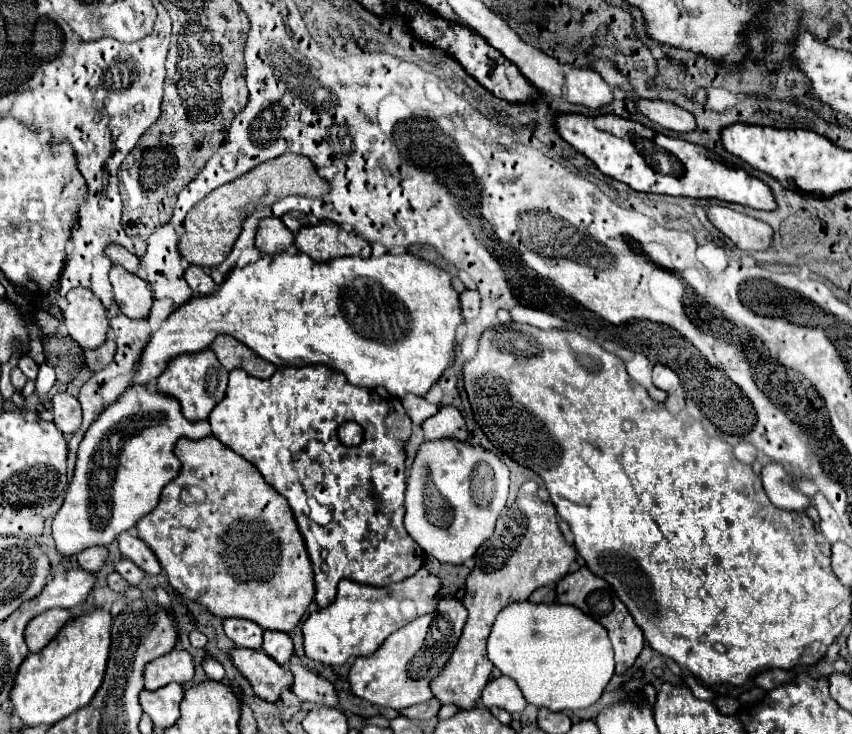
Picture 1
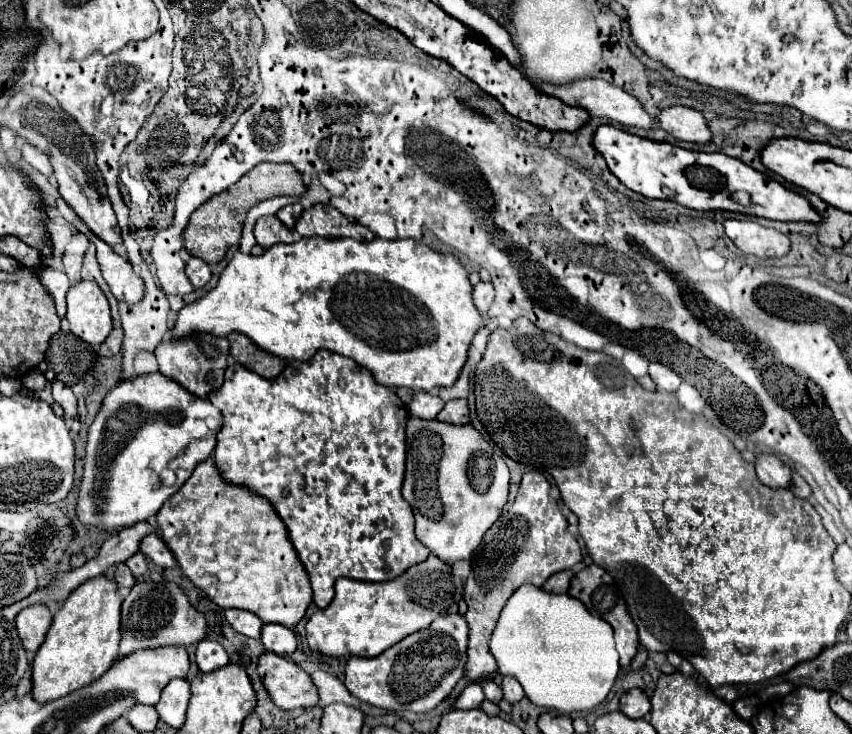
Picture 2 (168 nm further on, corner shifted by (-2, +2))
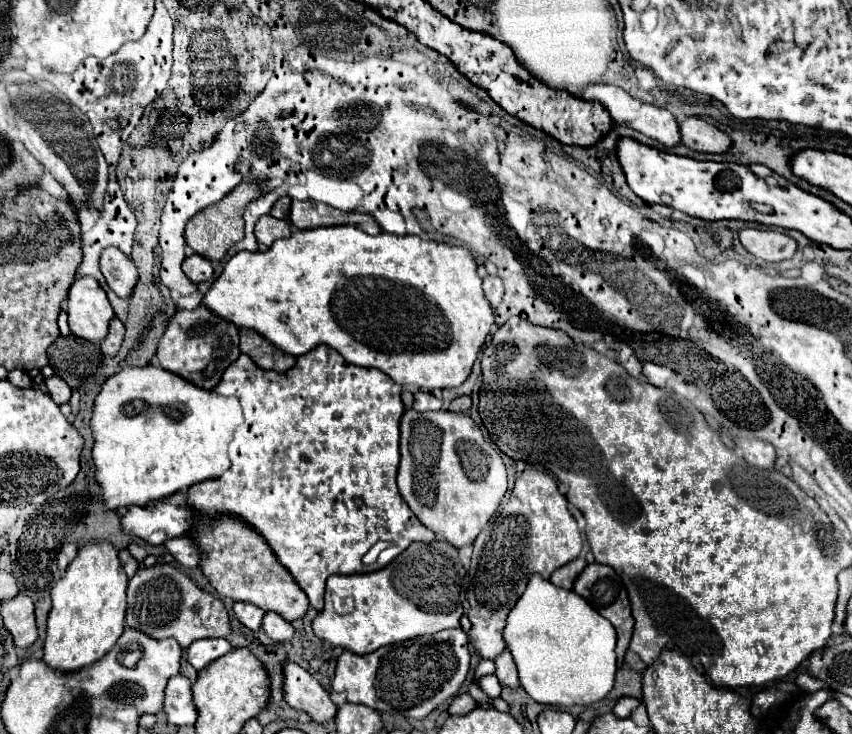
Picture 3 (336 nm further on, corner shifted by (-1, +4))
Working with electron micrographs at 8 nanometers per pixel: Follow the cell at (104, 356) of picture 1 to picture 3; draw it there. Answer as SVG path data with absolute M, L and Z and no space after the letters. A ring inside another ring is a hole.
M112 318L110 320L110 332L100 346L102 354L104 356L116 356L120 346L122 346L122 340L124 340L124 324L118 318Z

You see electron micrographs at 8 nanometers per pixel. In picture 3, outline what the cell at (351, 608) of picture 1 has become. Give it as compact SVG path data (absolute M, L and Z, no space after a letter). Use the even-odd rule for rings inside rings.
M434 540L430 544L416 542L408 546L398 558L394 558L388 566L376 572L368 574L348 574L348 576L330 576L326 582L326 606L312 622L314 634L334 646L342 646L346 650L352 650L354 654L370 654L372 650L378 650L380 646L410 640L416 636L432 636L446 628L460 626L460 618L464 614L464 602L468 592L468 572L462 566L458 558L458 548L448 544L446 540ZM332 592L342 596L352 596L356 602L356 608L352 614L340 616L332 608Z

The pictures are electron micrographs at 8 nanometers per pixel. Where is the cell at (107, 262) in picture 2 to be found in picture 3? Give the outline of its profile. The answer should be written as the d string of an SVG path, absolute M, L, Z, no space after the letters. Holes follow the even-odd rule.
M106 248L100 256L100 270L110 290L114 290L120 298L128 298L132 294L138 272L124 252L118 248Z

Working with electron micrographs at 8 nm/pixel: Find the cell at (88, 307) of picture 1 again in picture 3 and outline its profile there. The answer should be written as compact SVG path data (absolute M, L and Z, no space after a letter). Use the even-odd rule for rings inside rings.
M76 278L68 290L68 324L74 336L100 342L108 334L108 324L114 318L114 310L106 298L106 292L94 278Z

